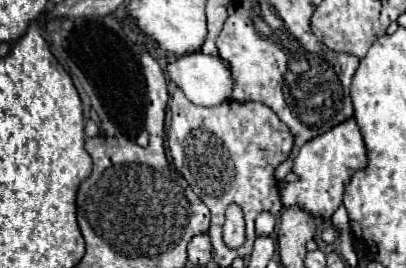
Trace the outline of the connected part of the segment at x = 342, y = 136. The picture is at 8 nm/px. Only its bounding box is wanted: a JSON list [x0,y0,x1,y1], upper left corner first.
[281,117,367,217]

